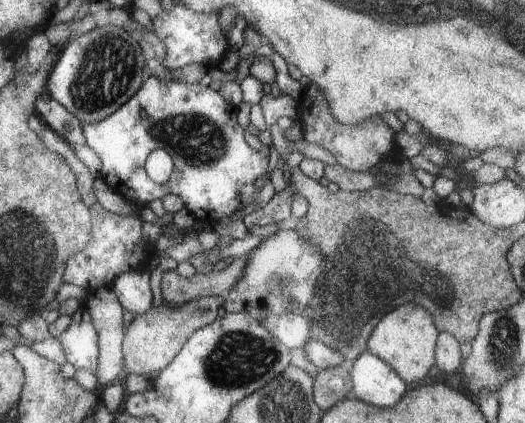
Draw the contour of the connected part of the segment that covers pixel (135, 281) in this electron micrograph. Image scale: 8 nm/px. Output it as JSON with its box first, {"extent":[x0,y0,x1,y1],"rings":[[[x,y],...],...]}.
{"extent":[109,269,151,317],"rings":[[[141,269],[141,271],[123,273],[109,285],[113,289],[117,301],[121,303],[121,307],[125,311],[133,313],[135,317],[149,313],[149,307],[151,307],[149,277],[151,277],[151,273],[147,269]]]}

